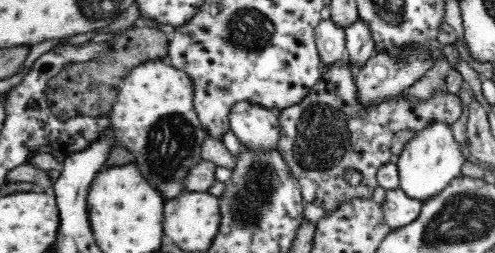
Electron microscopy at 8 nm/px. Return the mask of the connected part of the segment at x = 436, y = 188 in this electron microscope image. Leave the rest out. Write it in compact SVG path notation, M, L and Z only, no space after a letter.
M433 121L426 128L416 129L414 136L399 155L396 163L398 167L399 187L410 197L416 200L428 200L440 194L452 180L461 175L465 158L461 147L455 141L450 124Z

